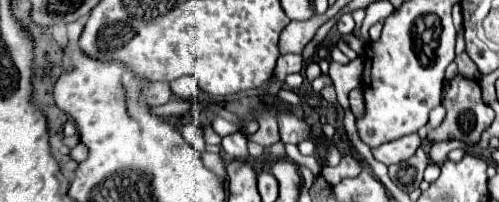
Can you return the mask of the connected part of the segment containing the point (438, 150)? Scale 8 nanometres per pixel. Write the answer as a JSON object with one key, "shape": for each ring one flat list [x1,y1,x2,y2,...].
{"shape":[[447,141,447,143,433,143,433,145,431,145,431,149,429,149,431,161,439,165,439,163,443,163,443,161,447,159,449,151,453,151,453,149,459,149,459,147,463,147,463,143,461,143,461,141]]}

